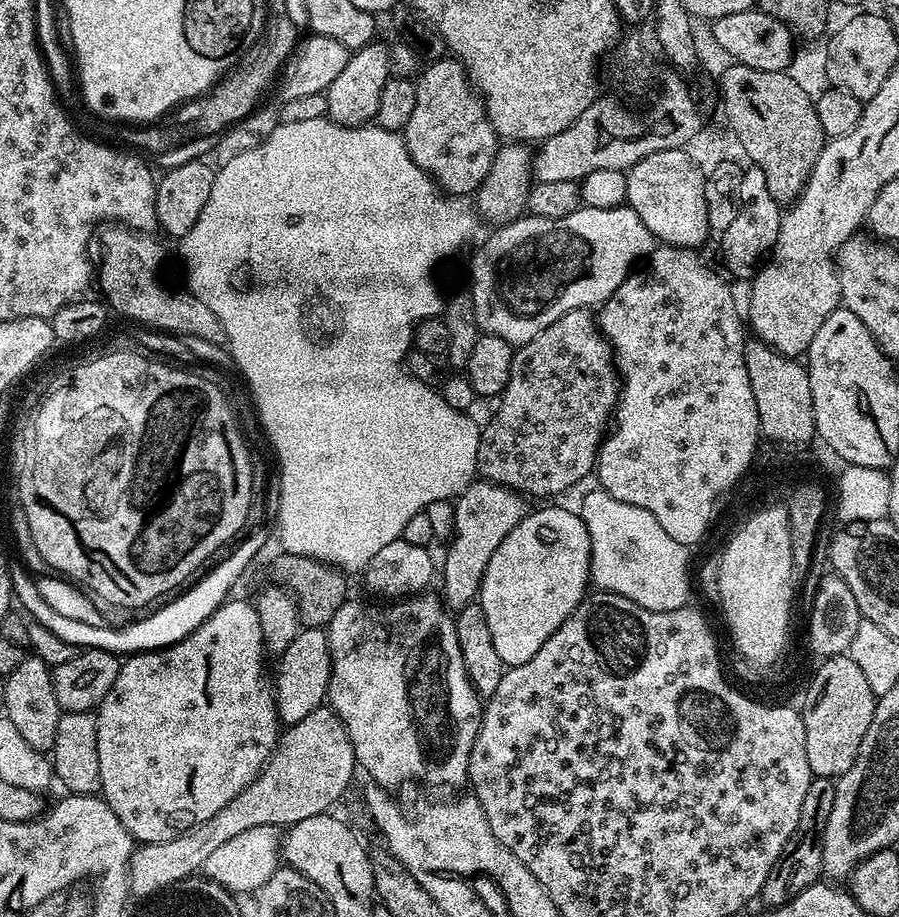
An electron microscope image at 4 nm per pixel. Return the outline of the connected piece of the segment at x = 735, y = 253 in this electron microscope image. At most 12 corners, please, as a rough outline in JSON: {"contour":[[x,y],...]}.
{"contour":[[745,167],[738,218],[719,233],[724,264],[751,281],[778,238],[782,206]]}

